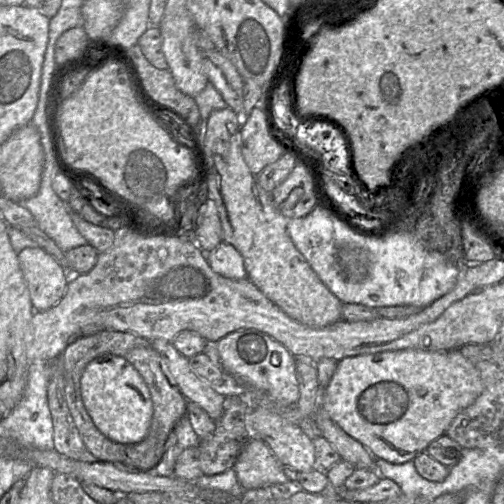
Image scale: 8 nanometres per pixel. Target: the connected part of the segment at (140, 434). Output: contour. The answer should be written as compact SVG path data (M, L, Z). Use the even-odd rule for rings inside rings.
M103 354L93 359L83 371L80 388L86 411L108 439L137 444L147 437L153 417L150 392L142 376L125 357Z

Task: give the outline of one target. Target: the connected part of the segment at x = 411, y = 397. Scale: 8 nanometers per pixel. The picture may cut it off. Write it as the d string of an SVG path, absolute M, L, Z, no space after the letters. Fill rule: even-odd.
M405 349L338 361L328 386L321 389L321 406L375 458L402 464L443 436L454 418L472 405L482 390L479 371L458 349Z

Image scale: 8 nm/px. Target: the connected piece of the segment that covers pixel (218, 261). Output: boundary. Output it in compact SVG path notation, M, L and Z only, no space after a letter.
M223 241L212 251L205 253L206 260L215 273L234 280L247 278L243 257L231 244Z

